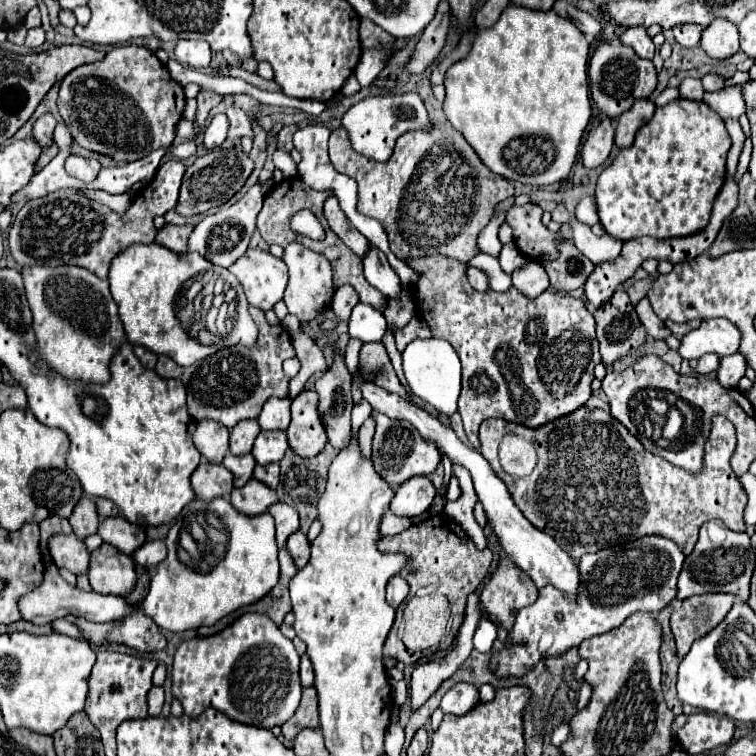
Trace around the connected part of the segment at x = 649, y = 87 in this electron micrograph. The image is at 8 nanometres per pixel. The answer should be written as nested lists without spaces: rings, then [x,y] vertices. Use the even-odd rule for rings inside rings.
[[[601,43],[589,61],[589,85],[595,105],[609,119],[617,119],[621,113],[629,111],[637,99],[647,99],[655,91],[657,71],[651,61],[637,57],[631,47],[625,47],[621,43]]]

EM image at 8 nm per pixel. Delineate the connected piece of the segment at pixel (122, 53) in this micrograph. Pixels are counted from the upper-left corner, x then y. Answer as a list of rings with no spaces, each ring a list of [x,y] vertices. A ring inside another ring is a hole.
[[[121,45],[109,51],[103,61],[81,65],[65,75],[57,107],[81,147],[131,163],[157,149],[171,147],[175,125],[183,117],[185,95],[151,49]]]

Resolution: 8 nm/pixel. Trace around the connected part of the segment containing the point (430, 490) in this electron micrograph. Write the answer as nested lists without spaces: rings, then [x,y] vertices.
[[[411,477],[409,481],[397,487],[395,497],[391,501],[391,511],[395,515],[409,515],[409,517],[421,515],[431,507],[435,495],[437,489],[429,481],[429,477]]]

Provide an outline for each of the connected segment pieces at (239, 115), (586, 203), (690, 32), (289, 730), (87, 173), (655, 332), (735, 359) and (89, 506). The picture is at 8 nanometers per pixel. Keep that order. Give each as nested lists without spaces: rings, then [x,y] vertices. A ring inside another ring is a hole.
[[[232,106],[226,109],[225,114],[229,119],[229,124],[232,126],[232,134],[227,134],[228,140],[233,141],[235,138],[243,136],[253,139],[254,135],[251,123],[243,110]]]
[[[585,197],[585,199],[577,205],[575,213],[577,213],[579,221],[583,221],[583,223],[587,223],[587,225],[595,225],[595,223],[599,223],[599,215],[597,215],[595,199],[593,199],[593,197]]]
[[[685,23],[685,25],[679,25],[679,27],[673,27],[673,35],[677,39],[679,45],[683,47],[695,47],[701,39],[701,27],[695,25],[695,23]]]
[[[315,687],[303,689],[301,703],[295,711],[295,715],[283,723],[283,735],[287,741],[293,741],[295,735],[305,727],[319,727],[319,715],[317,715],[317,691]]]
[[[69,155],[65,161],[65,171],[67,171],[67,175],[71,175],[83,183],[91,183],[97,179],[97,175],[101,171],[101,163],[97,159]]]
[[[643,297],[643,299],[635,305],[635,309],[637,309],[637,315],[639,315],[639,319],[641,319],[647,335],[651,335],[653,339],[663,339],[663,341],[671,335],[671,331],[665,327],[665,323],[663,323],[663,321],[655,315],[655,311],[651,309],[651,303],[649,303],[647,297]]]
[[[733,353],[733,355],[721,357],[719,369],[717,369],[717,381],[723,387],[735,389],[743,375],[745,375],[745,357],[741,353]]]
[[[81,497],[81,501],[79,501],[79,503],[75,505],[75,509],[73,509],[73,515],[69,517],[69,523],[71,523],[71,527],[73,527],[73,533],[75,533],[79,539],[85,539],[85,537],[97,533],[99,515],[97,515],[97,509],[95,509],[93,499]]]

